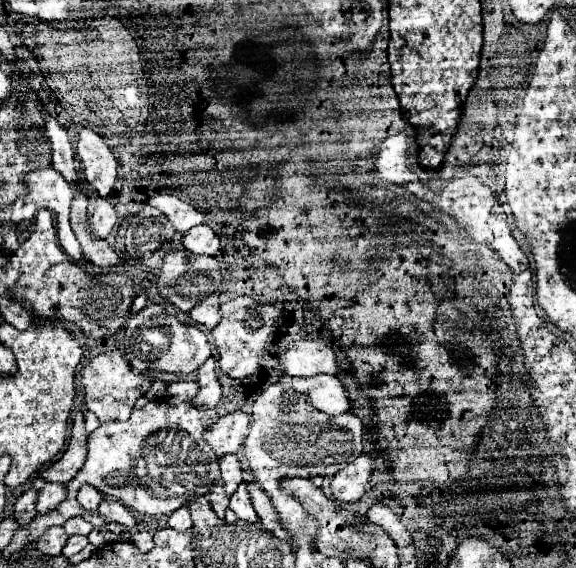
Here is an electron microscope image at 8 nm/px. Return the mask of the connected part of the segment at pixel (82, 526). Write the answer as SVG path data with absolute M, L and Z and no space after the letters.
M76 516L76 518L70 518L66 524L64 524L66 532L72 536L72 534L90 534L92 532L92 524L86 522L84 518Z

